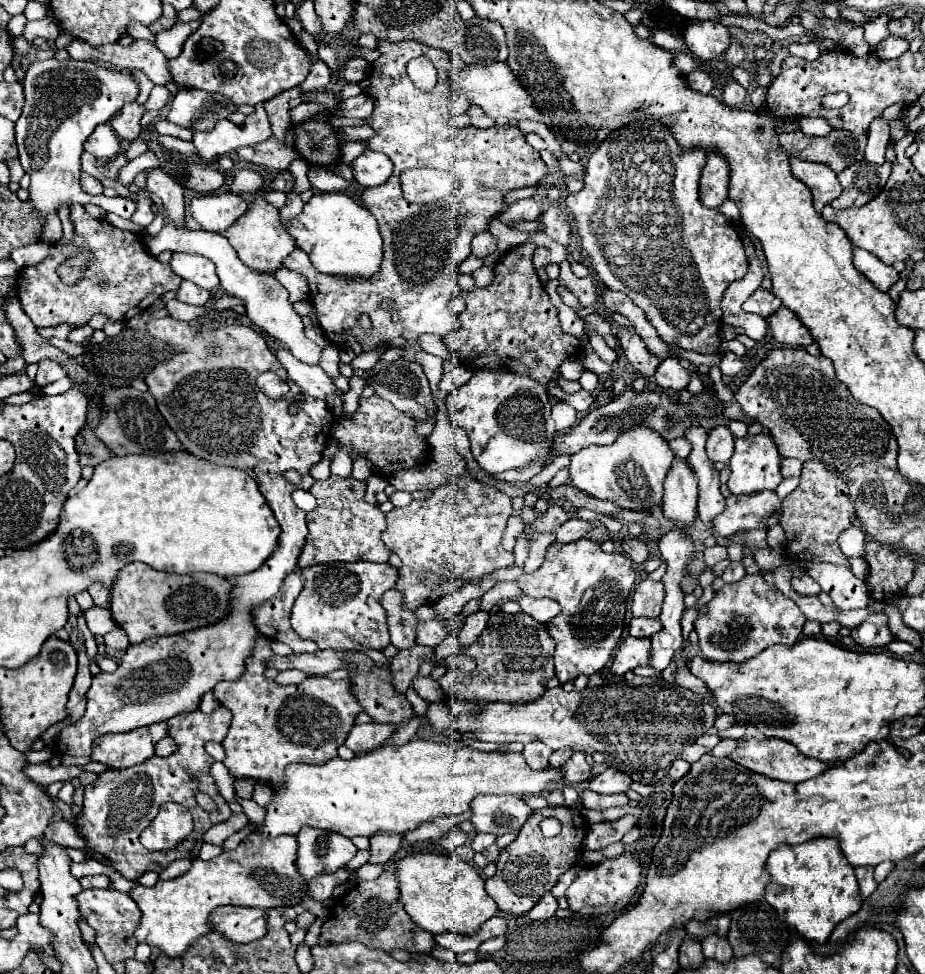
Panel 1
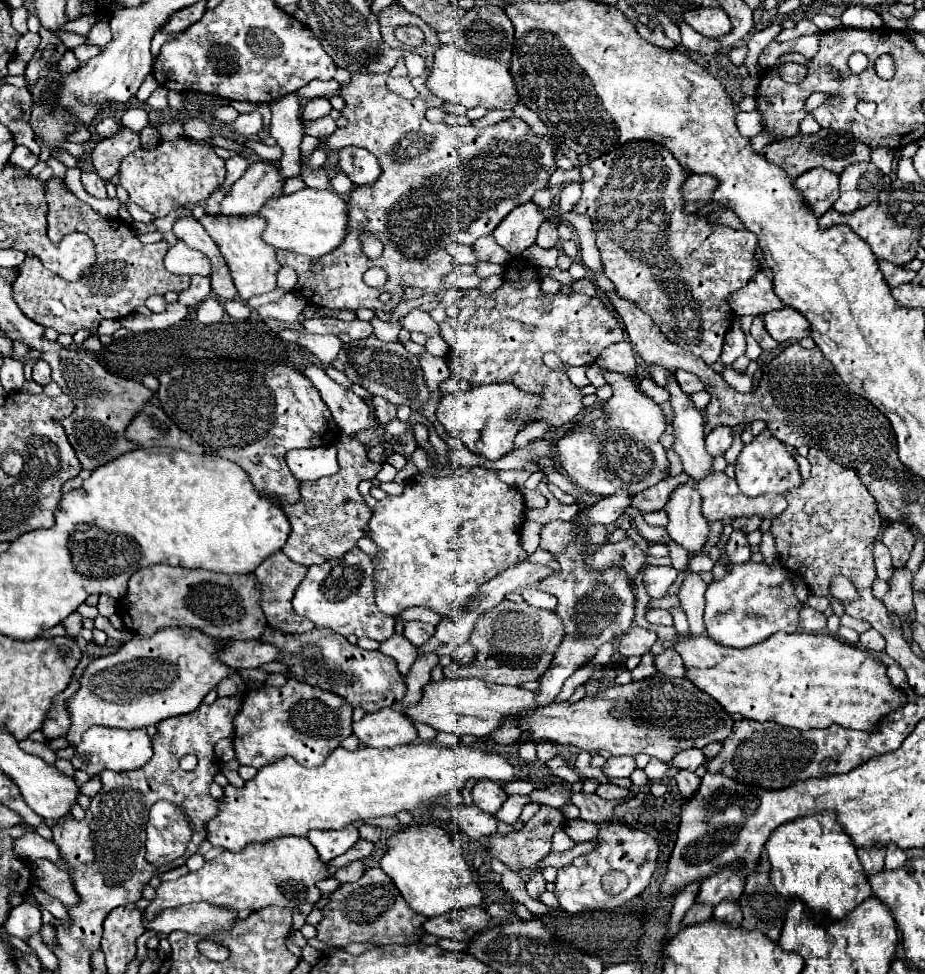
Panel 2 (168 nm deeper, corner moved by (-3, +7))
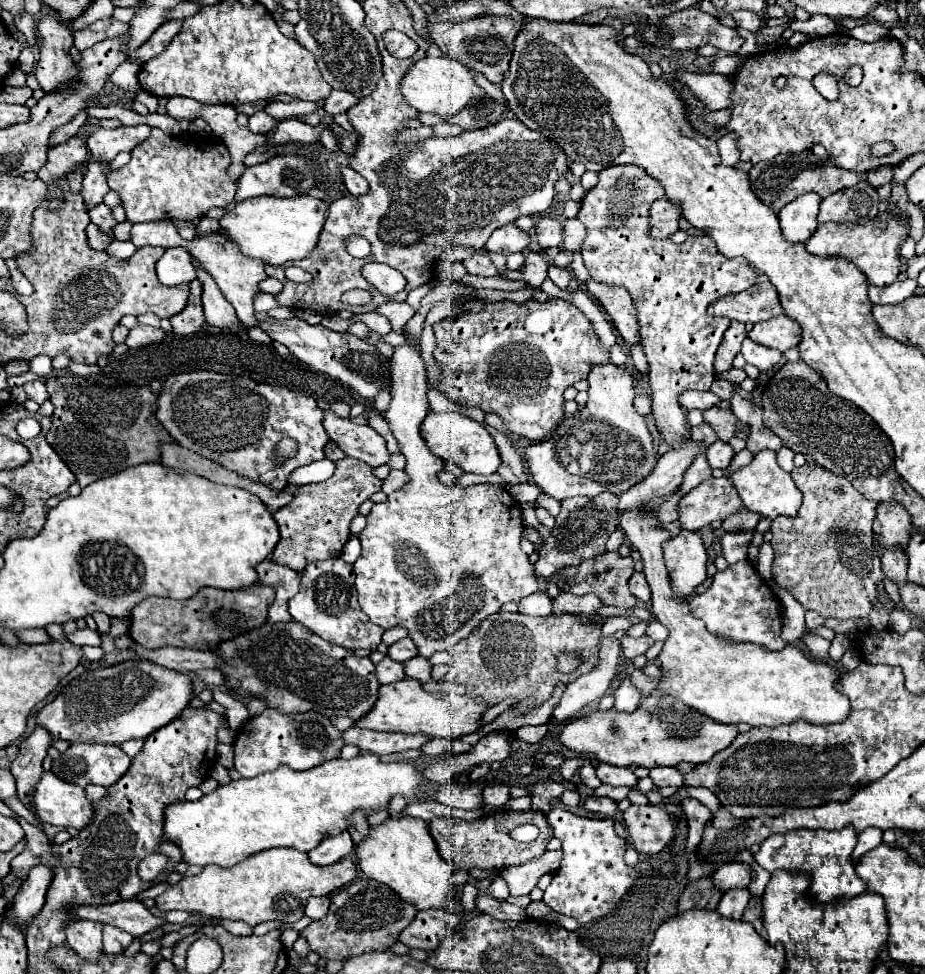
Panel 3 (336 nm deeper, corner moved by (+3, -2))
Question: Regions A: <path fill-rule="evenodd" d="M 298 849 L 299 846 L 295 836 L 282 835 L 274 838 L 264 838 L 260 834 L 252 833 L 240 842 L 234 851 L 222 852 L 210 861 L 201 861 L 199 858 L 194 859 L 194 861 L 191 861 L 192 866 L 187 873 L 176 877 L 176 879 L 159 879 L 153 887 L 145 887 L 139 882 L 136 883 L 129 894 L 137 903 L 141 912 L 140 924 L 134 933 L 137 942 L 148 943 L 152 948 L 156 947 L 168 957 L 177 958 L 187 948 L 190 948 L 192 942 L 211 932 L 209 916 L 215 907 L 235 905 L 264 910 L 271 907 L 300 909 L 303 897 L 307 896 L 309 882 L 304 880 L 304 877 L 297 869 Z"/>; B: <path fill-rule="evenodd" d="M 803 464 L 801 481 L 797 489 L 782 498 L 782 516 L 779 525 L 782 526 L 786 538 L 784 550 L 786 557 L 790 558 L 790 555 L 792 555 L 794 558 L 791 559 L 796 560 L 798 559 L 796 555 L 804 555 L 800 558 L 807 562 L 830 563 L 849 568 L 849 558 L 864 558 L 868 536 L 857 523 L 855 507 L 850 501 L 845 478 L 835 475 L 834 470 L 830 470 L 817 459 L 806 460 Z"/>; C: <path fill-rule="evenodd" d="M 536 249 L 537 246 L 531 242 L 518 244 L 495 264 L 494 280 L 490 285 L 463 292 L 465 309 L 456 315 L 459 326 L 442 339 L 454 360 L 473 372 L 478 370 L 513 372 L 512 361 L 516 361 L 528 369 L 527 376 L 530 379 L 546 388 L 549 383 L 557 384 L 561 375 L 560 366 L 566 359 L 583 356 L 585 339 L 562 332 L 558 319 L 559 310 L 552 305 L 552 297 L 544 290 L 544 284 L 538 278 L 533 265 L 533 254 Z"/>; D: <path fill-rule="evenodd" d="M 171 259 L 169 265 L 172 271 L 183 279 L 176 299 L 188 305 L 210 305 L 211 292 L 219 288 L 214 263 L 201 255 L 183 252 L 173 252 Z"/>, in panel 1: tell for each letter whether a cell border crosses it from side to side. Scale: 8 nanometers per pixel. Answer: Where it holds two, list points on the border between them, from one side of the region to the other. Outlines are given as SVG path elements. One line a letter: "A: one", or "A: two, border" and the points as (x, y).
A: one
B: two, border (856, 523), (853, 523), (837, 538), (841, 551), (848, 558)
C: one
D: two, border (183, 280), (191, 280), (210, 292)

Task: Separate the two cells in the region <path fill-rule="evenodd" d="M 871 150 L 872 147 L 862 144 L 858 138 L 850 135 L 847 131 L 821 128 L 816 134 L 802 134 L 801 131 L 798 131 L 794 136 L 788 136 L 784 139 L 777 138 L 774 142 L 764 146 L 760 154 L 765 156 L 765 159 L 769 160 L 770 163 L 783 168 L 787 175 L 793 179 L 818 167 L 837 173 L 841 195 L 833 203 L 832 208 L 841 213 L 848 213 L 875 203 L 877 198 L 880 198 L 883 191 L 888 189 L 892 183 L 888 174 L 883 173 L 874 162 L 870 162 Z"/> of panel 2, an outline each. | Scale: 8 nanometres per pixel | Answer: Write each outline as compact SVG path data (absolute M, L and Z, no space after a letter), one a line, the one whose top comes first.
M821 128L816 134L802 134L801 131L794 136L784 139L775 139L762 148L760 154L765 156L770 163L783 168L788 176L793 179L802 176L804 172L812 168L822 167L833 173L844 172L844 168L856 162L868 162L871 160L872 147L862 144L858 138L850 135L847 131L835 131L829 128Z
M856 162L838 174L841 195L832 208L841 213L857 211L871 203L888 189L891 178L874 162Z

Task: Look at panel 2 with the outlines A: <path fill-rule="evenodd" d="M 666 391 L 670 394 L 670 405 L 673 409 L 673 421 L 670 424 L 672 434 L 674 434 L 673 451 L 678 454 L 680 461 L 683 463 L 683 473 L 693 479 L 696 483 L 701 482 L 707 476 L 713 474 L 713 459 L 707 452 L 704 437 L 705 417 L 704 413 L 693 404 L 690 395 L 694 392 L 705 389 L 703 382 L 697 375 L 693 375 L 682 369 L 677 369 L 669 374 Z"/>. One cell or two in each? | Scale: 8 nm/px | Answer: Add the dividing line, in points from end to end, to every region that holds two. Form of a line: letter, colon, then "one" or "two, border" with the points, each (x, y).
A: two, border (670, 374), (674, 377), (680, 389), (689, 395)

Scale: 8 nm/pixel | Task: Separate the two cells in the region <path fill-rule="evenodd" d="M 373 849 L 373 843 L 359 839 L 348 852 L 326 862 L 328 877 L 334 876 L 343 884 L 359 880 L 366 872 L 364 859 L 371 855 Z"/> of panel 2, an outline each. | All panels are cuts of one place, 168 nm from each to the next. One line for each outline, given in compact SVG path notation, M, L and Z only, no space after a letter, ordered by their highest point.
M359 839L348 852L345 852L345 854L338 856L338 858L335 858L334 860L330 860L330 862L326 862L328 877L334 876L337 870L344 868L347 864L354 862L355 860L367 858L371 855L373 849L373 843L365 839Z
M364 859L355 860L335 872L334 877L341 883L353 883L366 872Z

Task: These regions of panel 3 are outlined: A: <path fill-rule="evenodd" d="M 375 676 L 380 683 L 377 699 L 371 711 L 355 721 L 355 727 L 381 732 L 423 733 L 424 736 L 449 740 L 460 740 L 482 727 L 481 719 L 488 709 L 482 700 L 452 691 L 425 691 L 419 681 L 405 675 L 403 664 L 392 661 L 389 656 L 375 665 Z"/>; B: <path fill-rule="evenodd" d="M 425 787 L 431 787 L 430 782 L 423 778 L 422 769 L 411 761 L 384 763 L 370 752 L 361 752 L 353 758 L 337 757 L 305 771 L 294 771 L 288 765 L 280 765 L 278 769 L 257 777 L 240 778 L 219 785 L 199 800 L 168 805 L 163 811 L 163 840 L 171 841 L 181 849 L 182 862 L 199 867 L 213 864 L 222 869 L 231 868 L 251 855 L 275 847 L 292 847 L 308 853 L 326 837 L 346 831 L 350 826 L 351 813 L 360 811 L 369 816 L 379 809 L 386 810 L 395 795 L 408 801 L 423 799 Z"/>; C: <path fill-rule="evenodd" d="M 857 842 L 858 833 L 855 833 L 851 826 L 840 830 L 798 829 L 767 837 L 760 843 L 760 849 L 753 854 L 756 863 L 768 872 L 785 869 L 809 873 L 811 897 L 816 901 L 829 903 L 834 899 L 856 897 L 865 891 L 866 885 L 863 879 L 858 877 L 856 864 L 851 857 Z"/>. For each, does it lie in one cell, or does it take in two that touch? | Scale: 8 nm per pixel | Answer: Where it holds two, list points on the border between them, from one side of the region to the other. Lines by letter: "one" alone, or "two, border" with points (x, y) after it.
A: two, border (405, 675), (395, 682), (380, 685)
B: one
C: one

